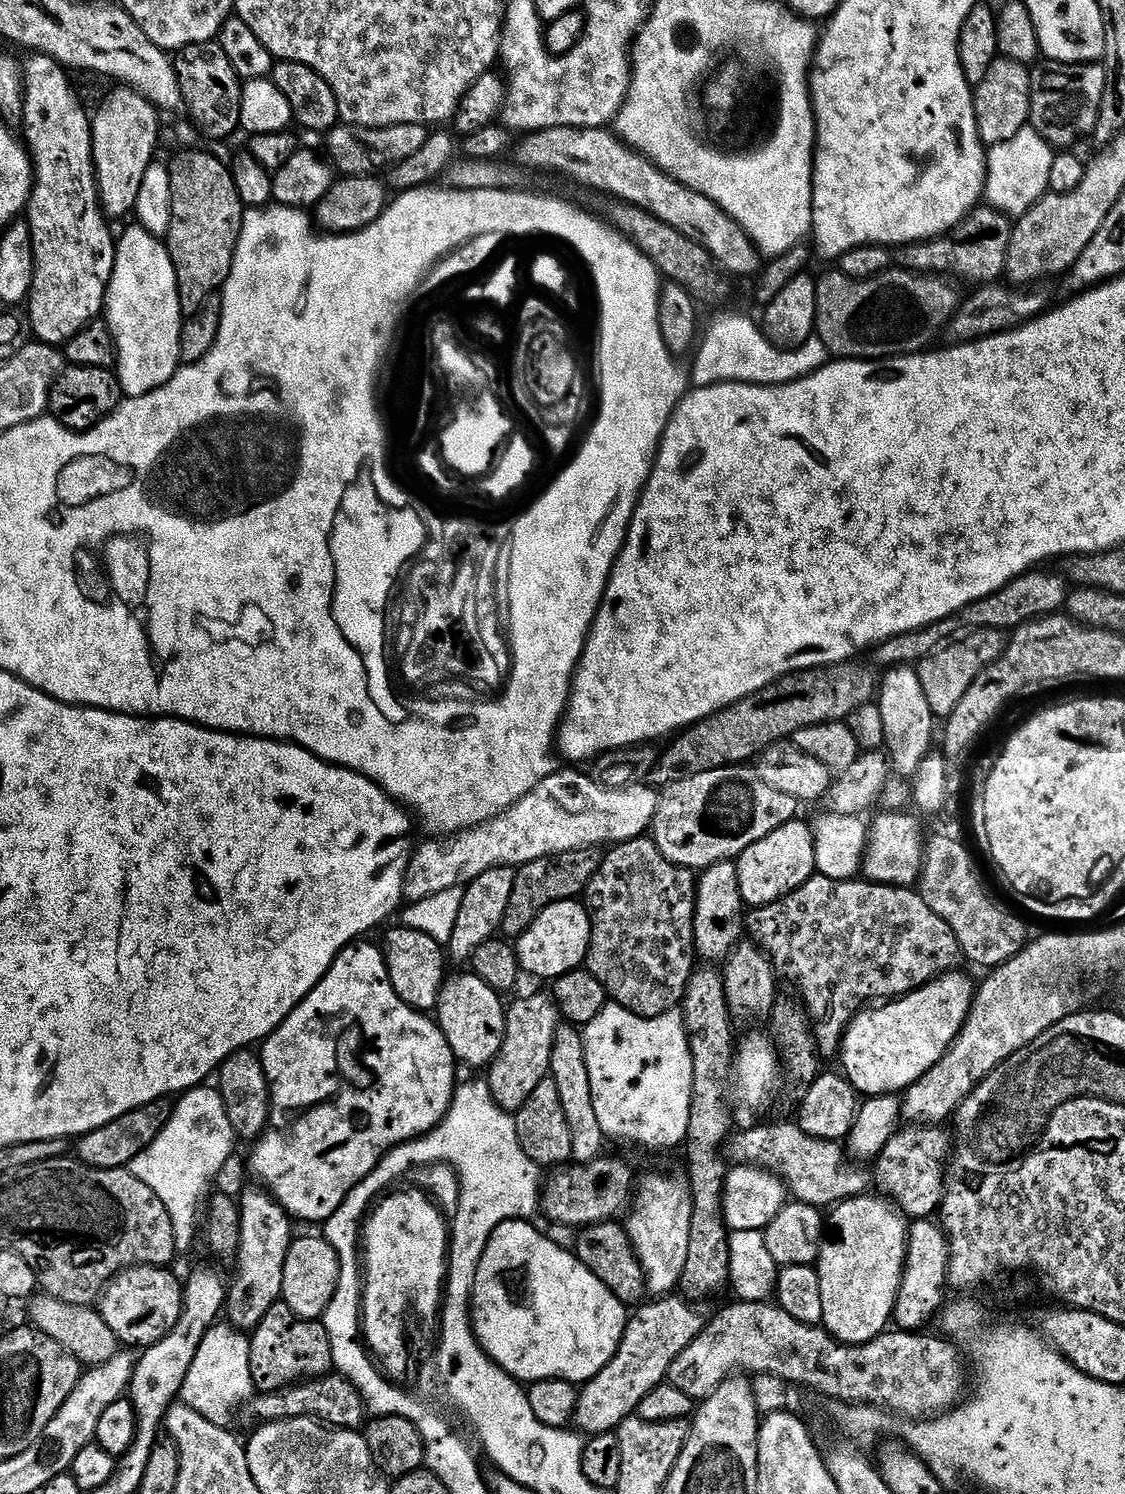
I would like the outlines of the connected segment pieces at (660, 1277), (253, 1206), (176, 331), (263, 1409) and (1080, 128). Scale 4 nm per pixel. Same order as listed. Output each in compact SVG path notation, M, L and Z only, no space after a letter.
M656 1176L641 1192L639 1189L638 1203L627 1217L628 1236L636 1247L648 1279L648 1291L653 1297L663 1298L675 1293L684 1279L686 1258L690 1254L692 1202L692 1189L687 1179Z
M271 1195L252 1196L242 1204L242 1242L240 1254L234 1262L236 1267L236 1281L231 1281L226 1292L226 1320L237 1330L249 1330L256 1328L268 1316L268 1311L275 1306L276 1300L282 1297L282 1270L286 1262L286 1254L290 1250L294 1233L292 1233L293 1221L287 1212L276 1203Z
M139 226L128 228L119 233L116 240L116 261L112 277L108 283L108 292L104 296L103 315L112 332L112 341L116 343L116 363L114 371L120 382L120 391L125 397L145 396L158 390L181 367L180 362L180 295L178 282L174 274L174 262L168 253L168 245L161 237L151 236Z
M329 1374L301 1380L288 1385L287 1388L279 1388L277 1392L253 1395L252 1399L244 1405L242 1415L252 1423L252 1426L310 1416L333 1428L360 1430L366 1424L366 1405L364 1394L358 1391L346 1377Z
M1103 63L1085 64L1083 66L1052 66L1049 72L1037 75L1032 81L1032 101L1028 115L1032 127L1046 142L1056 150L1072 150L1079 140L1084 140L1096 128L1100 120L1100 108L1105 107L1104 91L1106 90L1106 74Z

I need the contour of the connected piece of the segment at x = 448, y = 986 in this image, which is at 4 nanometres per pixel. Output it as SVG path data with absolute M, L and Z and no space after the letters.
M475 974L456 976L453 980L452 977L445 979L444 986L440 989L438 1023L461 1065L487 1069L502 1050L506 1004L500 1000L503 1000L501 993L486 986L486 982L482 982L482 978Z

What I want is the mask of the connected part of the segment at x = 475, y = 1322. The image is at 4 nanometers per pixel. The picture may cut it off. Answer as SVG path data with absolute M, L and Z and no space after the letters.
M519 1218L514 1220L507 1220L506 1222L502 1222L499 1226L494 1230L494 1234L490 1234L490 1242L486 1246L486 1250L482 1254L482 1262L478 1262L478 1270L476 1271L476 1277L474 1278L474 1290L472 1291L472 1311L470 1313L472 1318L472 1326L476 1333L476 1339L480 1341L480 1346L483 1348L484 1353L490 1357L492 1361L495 1362L496 1365L502 1369L506 1374L510 1374L515 1380L519 1380L521 1382L535 1382L537 1380L569 1380L571 1384L575 1384L577 1386L583 1386L588 1383L589 1380L598 1375L606 1365L612 1361L614 1358L614 1354L620 1348L620 1343L622 1342L622 1338L624 1337L624 1331L628 1329L628 1322L630 1319L629 1309L626 1307L624 1303L618 1299L617 1296L614 1295L607 1286L601 1282L594 1273L592 1273L588 1267L585 1266L584 1263L580 1260L579 1256L576 1255L575 1251L563 1248L560 1244L555 1244L554 1241L551 1240L548 1236L543 1236L542 1233L539 1232L538 1229L535 1228L535 1223L529 1222L527 1220L521 1220Z

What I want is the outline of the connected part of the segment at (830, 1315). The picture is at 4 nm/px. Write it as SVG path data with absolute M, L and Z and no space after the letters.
M872 1195L852 1196L831 1209L832 1217L829 1215L826 1220L826 1235L820 1246L820 1257L814 1265L822 1290L822 1327L842 1344L865 1344L889 1327L904 1277L904 1261L908 1258L909 1221L891 1199Z

